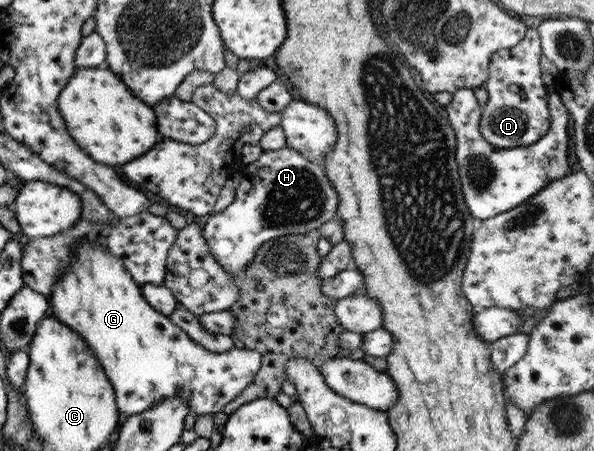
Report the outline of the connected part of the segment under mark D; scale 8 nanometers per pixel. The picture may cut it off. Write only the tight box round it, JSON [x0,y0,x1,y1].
[479,29,552,149]

